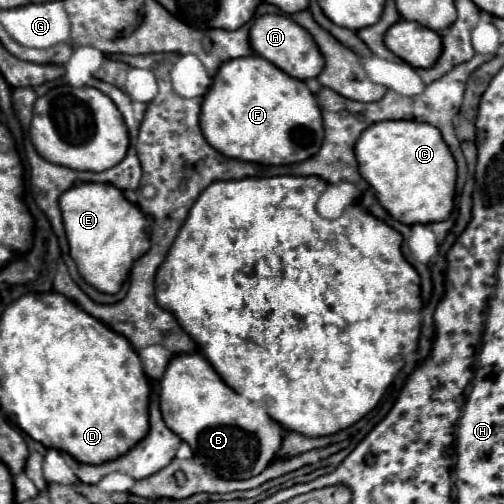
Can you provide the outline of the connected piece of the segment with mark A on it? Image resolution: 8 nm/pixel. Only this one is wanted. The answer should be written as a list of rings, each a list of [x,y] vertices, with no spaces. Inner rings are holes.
[[[262,15],[254,21],[250,27],[250,47],[260,57],[274,63],[278,69],[286,71],[294,79],[312,79],[318,77],[318,71],[322,71],[322,55],[318,55],[316,43],[310,39],[310,33],[292,19],[284,15]]]

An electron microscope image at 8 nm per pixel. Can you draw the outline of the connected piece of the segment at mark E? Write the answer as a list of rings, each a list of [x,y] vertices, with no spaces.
[[[78,183],[70,187],[60,195],[60,209],[70,245],[70,257],[76,261],[84,281],[102,293],[118,293],[134,261],[138,261],[150,249],[152,219],[138,205],[130,203],[118,187],[110,183]]]

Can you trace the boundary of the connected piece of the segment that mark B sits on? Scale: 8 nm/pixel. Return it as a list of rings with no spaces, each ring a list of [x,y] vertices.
[[[200,353],[172,357],[160,391],[160,409],[166,425],[190,445],[198,463],[224,479],[248,479],[262,473],[282,443],[282,425],[264,409],[240,407],[238,395],[222,383],[220,375]]]

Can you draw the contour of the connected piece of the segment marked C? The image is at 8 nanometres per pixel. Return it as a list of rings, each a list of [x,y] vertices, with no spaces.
[[[380,121],[358,139],[356,159],[360,175],[374,189],[378,203],[400,223],[436,223],[450,217],[456,191],[456,163],[440,131],[418,121]]]

